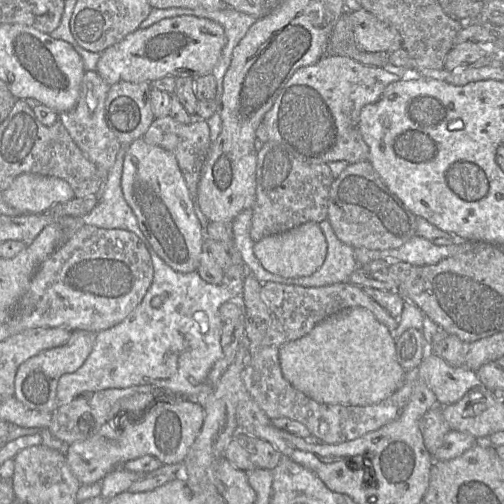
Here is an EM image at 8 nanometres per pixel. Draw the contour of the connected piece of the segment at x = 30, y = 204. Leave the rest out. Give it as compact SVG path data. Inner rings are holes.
M34 173L18 176L2 194L5 202L20 214L43 213L55 204L75 198L65 180Z

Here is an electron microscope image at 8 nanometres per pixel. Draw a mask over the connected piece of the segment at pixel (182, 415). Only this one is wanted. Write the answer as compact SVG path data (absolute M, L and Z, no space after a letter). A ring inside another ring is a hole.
M176 397L172 402L159 402L124 423L115 424L114 419L110 419L93 436L68 445L68 465L80 484L92 484L100 482L107 473L122 467L126 461L142 455L152 455L162 464L180 463L199 434L204 415L203 405L198 401Z

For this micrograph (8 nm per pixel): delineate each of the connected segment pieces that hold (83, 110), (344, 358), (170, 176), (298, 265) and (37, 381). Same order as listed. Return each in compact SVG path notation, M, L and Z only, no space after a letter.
M85 71L77 104L72 110L58 115L58 120L64 125L83 154L107 173L114 165L117 154L123 146L105 119L105 102L109 86L96 71Z
M351 307L333 314L317 324L305 336L287 342L279 349L283 376L299 391L324 404L367 406L391 396L406 379L396 354L396 339L374 314L363 307Z
M143 138L134 140L127 146L124 157L121 188L127 204L137 217L140 229L157 254L177 272L197 271L206 237L176 157L159 146L146 143Z
M307 222L283 233L270 235L255 242L254 254L270 273L285 278L310 276L323 264L327 241L317 222Z
M74 330L65 345L47 349L23 362L15 376L15 397L30 409L54 413L58 408L56 394L59 378L75 372L84 364L93 349L96 334Z

